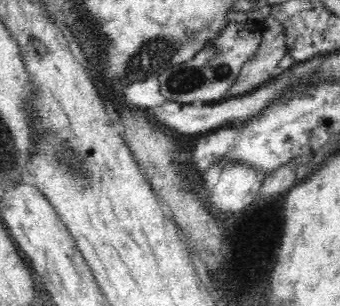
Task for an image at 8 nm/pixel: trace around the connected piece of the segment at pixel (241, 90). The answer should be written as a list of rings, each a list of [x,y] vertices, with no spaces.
[[[271,16],[264,20],[262,43],[257,52],[249,61],[243,64],[237,79],[233,81],[228,95],[243,96],[250,94],[253,89],[259,89],[262,85],[275,78],[274,69],[277,63],[288,54],[284,30]]]

